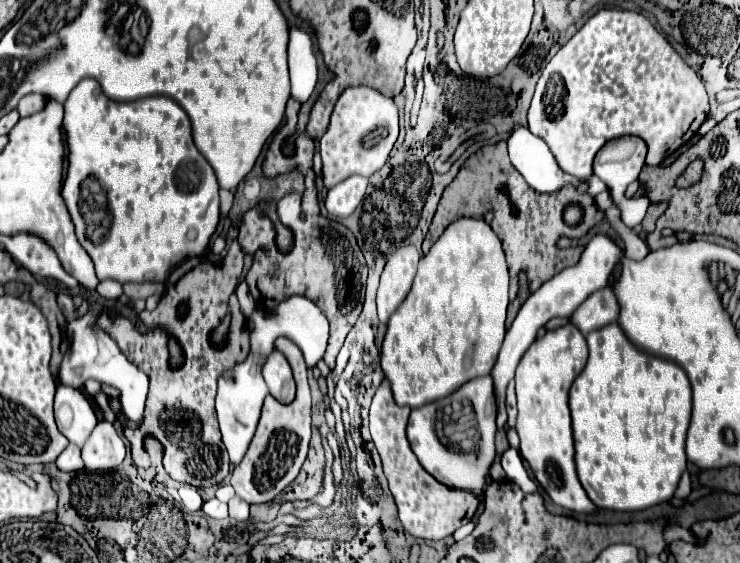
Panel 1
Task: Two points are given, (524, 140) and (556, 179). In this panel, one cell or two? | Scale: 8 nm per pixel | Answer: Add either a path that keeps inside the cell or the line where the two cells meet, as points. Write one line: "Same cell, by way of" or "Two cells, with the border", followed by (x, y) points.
Same cell, by way of (535, 161)

